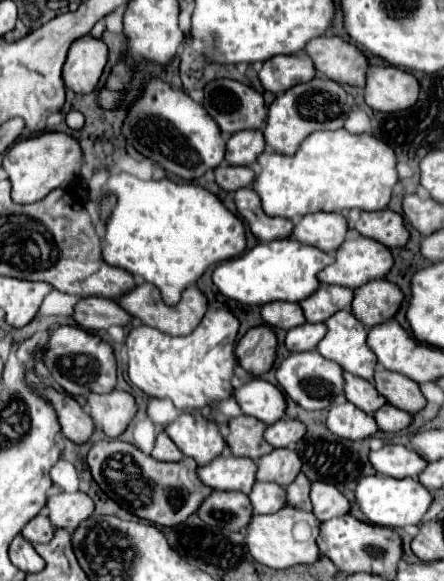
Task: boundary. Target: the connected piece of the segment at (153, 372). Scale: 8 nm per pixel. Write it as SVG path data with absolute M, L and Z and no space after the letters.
M208 310L206 316L202 318L202 322L196 326L196 330L188 336L180 336L180 338L172 338L152 326L140 324L136 328L130 330L128 338L126 338L126 352L128 352L128 378L134 386L138 386L142 392L146 392L148 396L154 398L170 398L174 402L174 406L178 410L200 410L206 404L214 402L214 400L222 400L222 398L230 398L232 396L232 386L230 386L230 378L232 378L232 370L234 370L234 340L238 334L238 320L232 312L228 310Z

